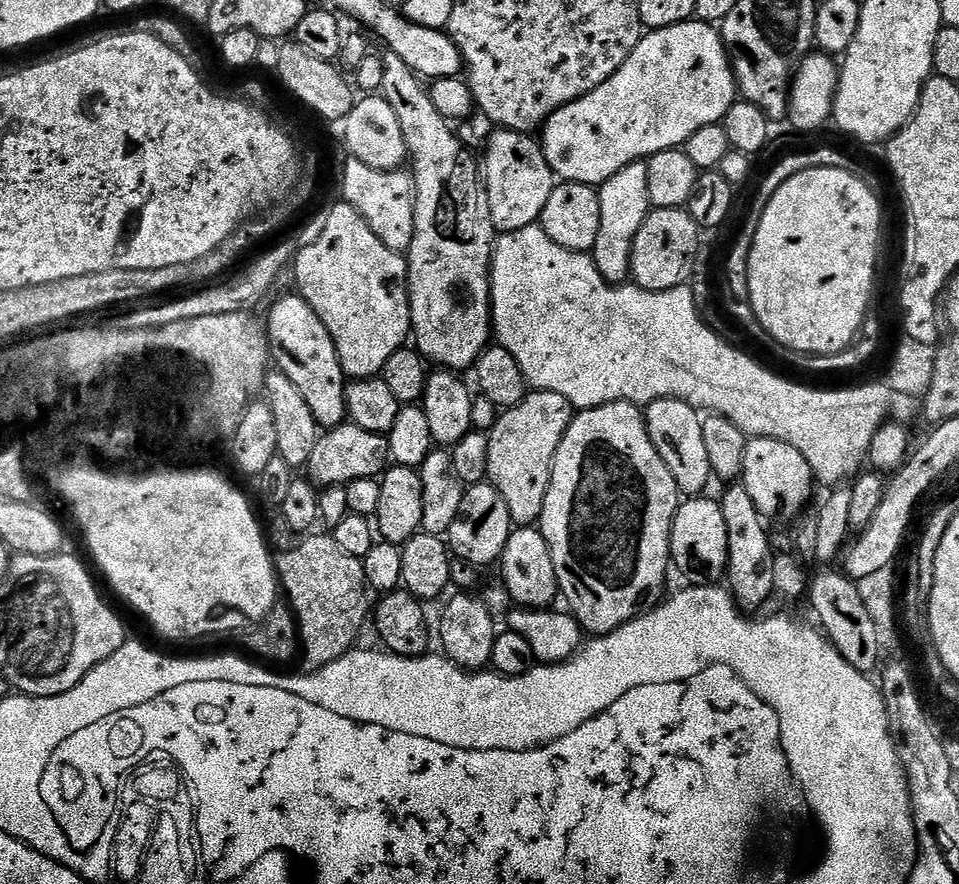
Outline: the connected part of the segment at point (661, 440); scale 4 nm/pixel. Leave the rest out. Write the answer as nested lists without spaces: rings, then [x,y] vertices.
[[[662,398],[647,405],[644,421],[658,454],[662,454],[662,462],[666,462],[670,474],[674,474],[674,482],[681,493],[688,498],[699,497],[708,480],[713,479],[710,454],[706,454],[706,445],[702,439],[704,421],[701,413],[681,400]]]

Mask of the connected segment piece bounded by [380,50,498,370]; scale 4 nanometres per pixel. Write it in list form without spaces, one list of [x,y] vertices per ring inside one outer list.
[[[388,50],[383,53],[383,58],[386,74],[382,77],[380,92],[384,100],[390,102],[390,110],[394,110],[394,114],[398,114],[398,126],[402,126],[402,138],[406,138],[406,146],[408,147],[410,173],[416,179],[417,186],[413,242],[406,253],[408,261],[408,301],[412,311],[411,335],[414,337],[415,347],[425,361],[431,362],[433,360],[436,366],[444,370],[471,369],[485,348],[489,347],[494,336],[492,330],[492,254],[498,239],[498,233],[490,214],[490,198],[488,197],[488,186],[484,179],[482,164],[478,156],[476,160],[475,154],[472,153],[473,149],[460,139],[457,129],[445,118],[442,110],[438,110],[438,106],[434,106],[431,91],[426,87],[425,81],[417,76],[415,72],[412,72],[410,66],[406,66],[406,62],[402,62],[402,58],[398,58],[398,54]]]

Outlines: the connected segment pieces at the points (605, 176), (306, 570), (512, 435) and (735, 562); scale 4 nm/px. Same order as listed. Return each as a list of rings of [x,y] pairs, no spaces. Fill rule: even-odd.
[[[697,18],[683,20],[681,24],[657,28],[641,36],[638,46],[632,51],[630,58],[626,58],[623,66],[609,80],[602,82],[602,86],[590,90],[590,94],[586,94],[566,106],[562,106],[557,112],[553,112],[551,116],[547,117],[542,124],[544,157],[549,166],[552,167],[553,173],[561,181],[569,184],[599,186],[605,184],[610,178],[614,178],[614,174],[618,174],[618,170],[622,170],[626,166],[647,161],[649,156],[665,152],[671,148],[679,149],[688,141],[690,134],[695,134],[697,130],[702,130],[702,126],[721,123],[724,115],[729,112],[733,104],[737,103],[737,100],[736,74],[732,71],[732,62],[728,59],[728,49],[724,47],[724,41],[719,31],[711,23],[704,23]]]
[[[314,535],[301,539],[294,549],[281,553],[276,560],[279,583],[286,590],[298,623],[304,672],[317,672],[351,651],[372,610],[363,561],[346,554],[335,537]]]
[[[529,391],[513,408],[499,413],[496,425],[488,432],[488,479],[502,494],[502,502],[510,509],[513,525],[532,526],[542,514],[546,502],[546,490],[550,490],[550,478],[554,466],[554,454],[562,446],[562,438],[570,426],[574,409],[572,404],[553,392]]]
[[[743,483],[727,485],[724,497],[718,503],[722,518],[726,518],[728,535],[728,570],[726,584],[741,609],[760,608],[772,596],[776,588],[776,556],[772,553],[772,540],[764,529],[765,521],[754,506],[754,498],[746,491]],[[764,523],[764,524],[763,524]]]

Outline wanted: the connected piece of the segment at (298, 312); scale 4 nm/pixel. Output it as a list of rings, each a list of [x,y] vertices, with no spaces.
[[[284,296],[273,306],[268,316],[268,332],[273,342],[292,359],[292,365],[286,368],[288,377],[294,386],[298,386],[302,398],[306,398],[306,406],[310,406],[321,429],[337,428],[339,424],[345,423],[348,416],[346,377],[334,338],[330,338],[330,330],[326,330],[322,318],[318,318],[303,296]]]

